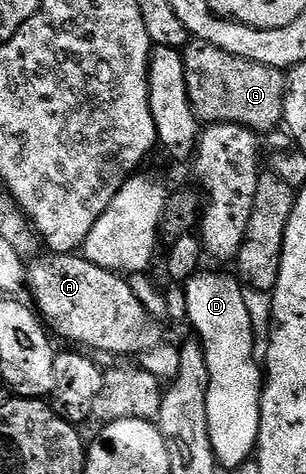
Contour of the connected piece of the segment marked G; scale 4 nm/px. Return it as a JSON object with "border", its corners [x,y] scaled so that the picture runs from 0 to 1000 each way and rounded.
{"border":[[[631,82],[595,103],[608,139],[608,190],[634,241],[690,262],[765,259],[840,283],[918,268],[928,251],[928,203],[941,196],[931,154],[908,143],[856,139],[765,114],[739,114],[683,93]]]}

